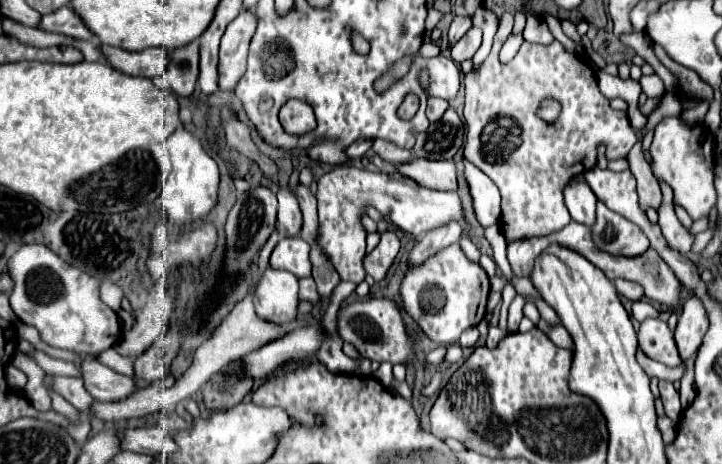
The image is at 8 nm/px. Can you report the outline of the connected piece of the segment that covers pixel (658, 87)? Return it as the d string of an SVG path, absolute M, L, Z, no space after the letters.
M643 75L639 83L641 83L643 93L647 97L663 97L663 93L665 93L665 85L663 85L663 81L657 75L651 75L651 77Z

